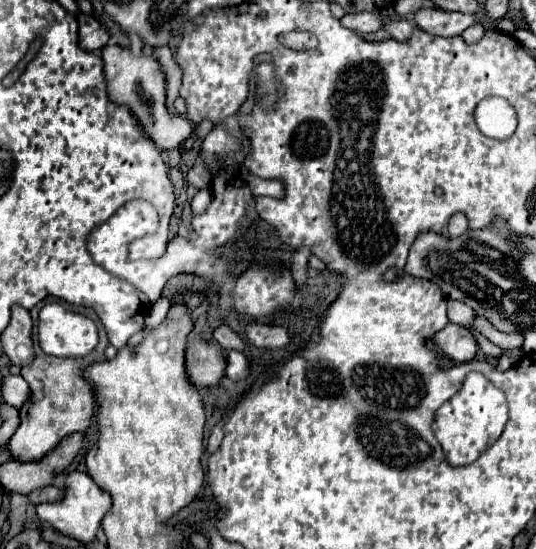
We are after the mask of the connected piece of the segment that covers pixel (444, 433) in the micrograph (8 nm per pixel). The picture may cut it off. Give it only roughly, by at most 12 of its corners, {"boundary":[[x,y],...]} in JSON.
{"boundary":[[470,373],[434,417],[454,467],[504,431],[506,395]]}

